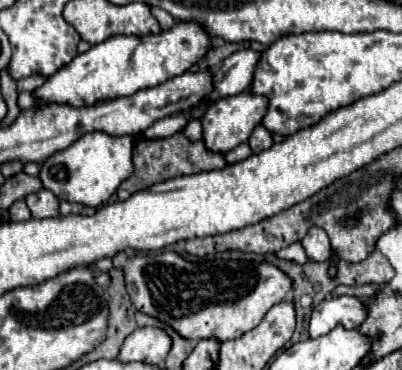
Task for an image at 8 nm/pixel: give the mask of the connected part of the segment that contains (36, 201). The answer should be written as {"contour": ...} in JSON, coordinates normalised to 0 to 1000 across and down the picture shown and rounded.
{"contour":[[[100,514],[90,524],[70,524],[60,535],[65,557],[80,573],[80,589],[139,589],[144,584],[144,551],[149,541],[124,514]]]}

